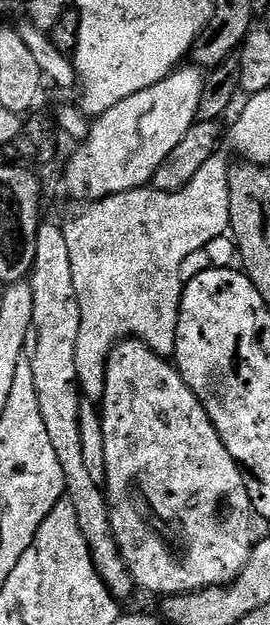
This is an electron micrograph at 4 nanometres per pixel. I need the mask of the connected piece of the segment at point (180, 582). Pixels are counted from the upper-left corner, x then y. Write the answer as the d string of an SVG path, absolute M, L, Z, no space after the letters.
M133 338L129 340L119 340L117 344L111 347L110 356L106 359L106 385L104 386L104 394L100 401L100 415L102 418L102 429L104 430L104 466L106 467L104 491L106 493L106 502L110 506L112 534L116 534L116 546L120 546L120 554L132 574L135 585L137 585L141 591L143 588L146 592L155 592L158 598L165 598L168 596L185 596L187 592L199 592L202 588L221 588L231 584L246 568L252 547L252 539L250 540L250 516L252 517L252 509L250 507L250 495L246 489L246 476L244 475L243 469L239 468L238 463L232 458L232 454L228 454L228 450L216 430L216 426L208 418L204 406L196 398L194 391L184 382L184 378L179 374L177 367L175 367L167 357L156 355L156 353L151 350L149 346L143 344L141 340Z

